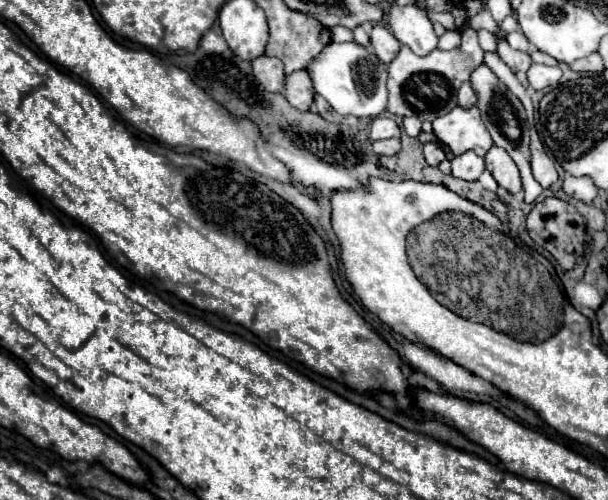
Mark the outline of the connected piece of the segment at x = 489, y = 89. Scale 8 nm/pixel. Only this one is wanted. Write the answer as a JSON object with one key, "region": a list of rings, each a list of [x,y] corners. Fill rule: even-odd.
{"region":[[[479,65],[471,77],[469,83],[477,95],[477,107],[481,111],[481,119],[493,139],[495,147],[501,147],[509,153],[509,157],[517,163],[519,171],[521,171],[521,179],[523,179],[523,193],[525,193],[525,201],[527,203],[535,203],[535,199],[543,193],[543,187],[535,181],[531,167],[529,167],[529,121],[525,115],[525,107],[519,101],[517,95],[509,95],[509,89],[505,87],[505,83],[499,81],[499,77],[487,67],[487,65]]]}

